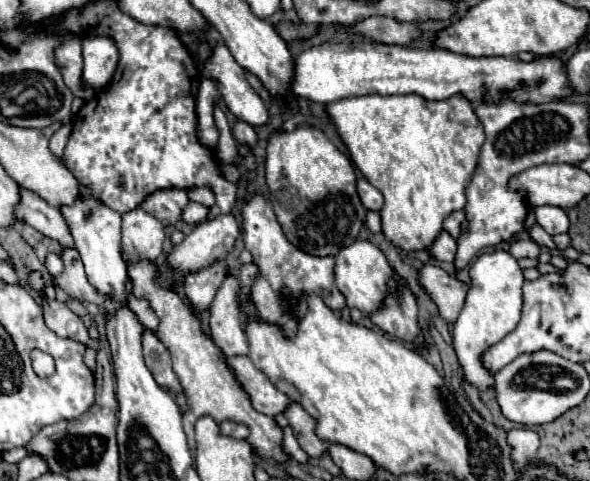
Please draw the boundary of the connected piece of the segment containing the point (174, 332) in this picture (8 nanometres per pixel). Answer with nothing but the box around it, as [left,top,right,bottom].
[128,260,292,464]

